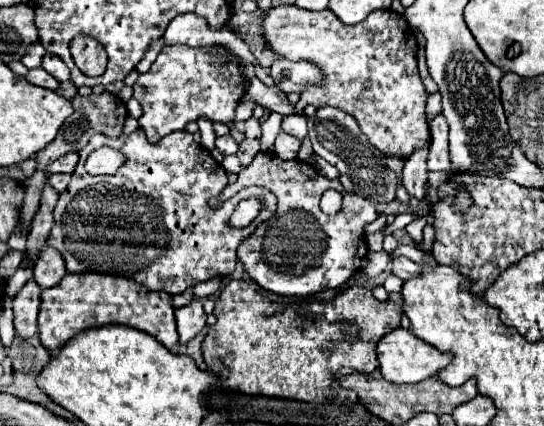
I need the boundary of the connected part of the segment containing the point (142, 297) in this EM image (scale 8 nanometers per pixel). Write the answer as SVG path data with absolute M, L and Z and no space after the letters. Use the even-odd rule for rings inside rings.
M67 274L55 288L47 288L41 292L41 308L39 308L39 338L41 344L55 352L59 350L69 338L75 334L105 326L105 324L125 324L137 328L141 332L151 334L157 342L165 348L173 348L179 340L175 328L175 308L171 304L171 296L165 292L145 292L141 286L139 290L131 290L133 280L123 276L109 276L109 274Z

